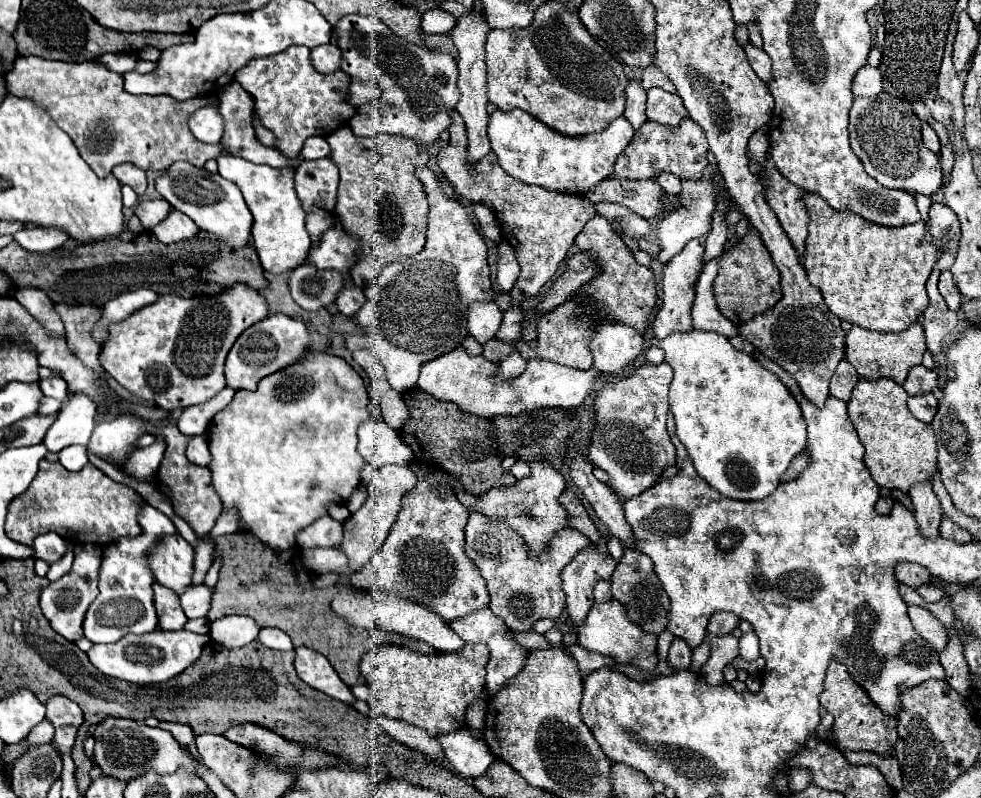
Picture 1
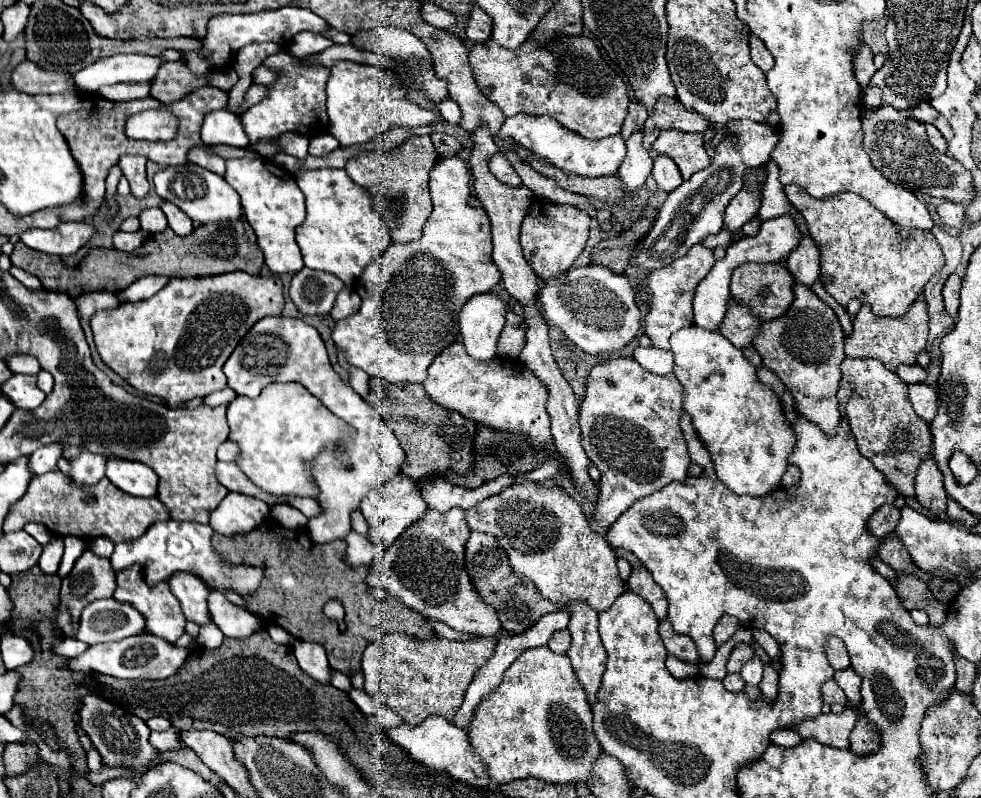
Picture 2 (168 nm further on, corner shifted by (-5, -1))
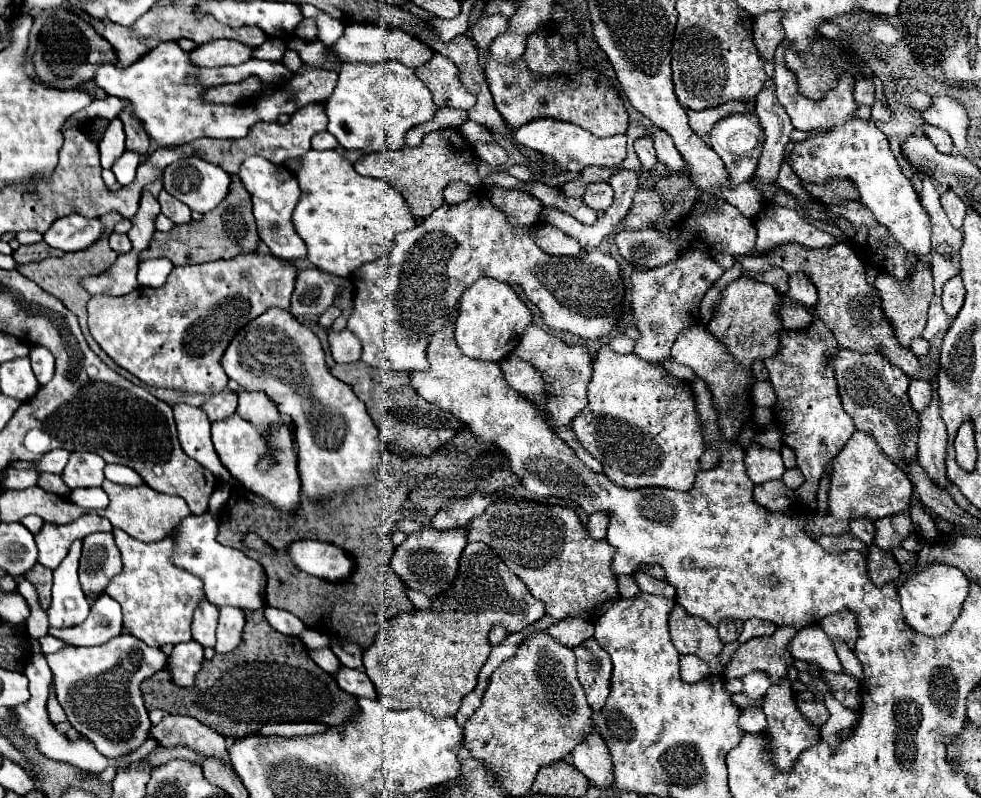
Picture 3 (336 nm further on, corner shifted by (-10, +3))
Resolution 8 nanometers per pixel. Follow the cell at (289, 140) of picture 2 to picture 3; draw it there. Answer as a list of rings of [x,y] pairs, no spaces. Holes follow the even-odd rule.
[[[311,149],[301,157],[295,175],[303,197],[293,213],[293,225],[309,249],[307,259],[325,273],[349,277],[363,263],[387,255],[397,233],[417,225],[401,193],[381,179],[359,175],[337,151]]]

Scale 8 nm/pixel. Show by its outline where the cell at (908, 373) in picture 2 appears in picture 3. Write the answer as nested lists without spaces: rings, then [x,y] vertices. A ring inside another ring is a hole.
[[[837,243],[833,247],[823,247],[823,249],[801,249],[801,245],[783,245],[775,249],[775,253],[741,257],[741,263],[745,271],[753,271],[753,273],[763,273],[773,265],[781,267],[785,273],[797,273],[797,271],[807,273],[819,291],[819,305],[815,305],[815,309],[819,317],[825,323],[829,323],[829,329],[835,333],[835,339],[841,347],[851,351],[861,351],[861,353],[871,353],[875,351],[875,347],[877,349],[883,347],[883,357],[887,357],[909,377],[915,375],[915,371],[919,369],[917,357],[909,349],[897,345],[897,339],[893,337],[893,329],[881,313],[881,301],[877,297],[877,291],[875,287],[867,285],[865,267],[849,243]]]

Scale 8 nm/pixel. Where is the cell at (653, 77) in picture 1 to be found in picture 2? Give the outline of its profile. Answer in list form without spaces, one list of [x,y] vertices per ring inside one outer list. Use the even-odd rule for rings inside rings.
[[[642,103],[630,105],[630,111],[628,111],[628,117],[626,117],[626,121],[624,121],[624,127],[622,127],[622,133],[620,133],[620,135],[624,135],[624,137],[628,139],[632,133],[642,131],[642,127],[644,127],[647,118],[648,111]]]

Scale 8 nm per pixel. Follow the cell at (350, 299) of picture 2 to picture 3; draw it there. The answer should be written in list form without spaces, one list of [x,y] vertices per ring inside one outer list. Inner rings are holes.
[[[331,305],[331,307],[329,307],[329,309],[319,317],[319,325],[325,327],[325,329],[329,329],[329,327],[333,325],[333,321],[335,321],[341,313],[343,313],[343,311],[341,311],[337,305]]]

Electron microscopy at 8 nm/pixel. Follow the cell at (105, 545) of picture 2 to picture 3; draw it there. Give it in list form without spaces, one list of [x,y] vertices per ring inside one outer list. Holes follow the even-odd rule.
[[[113,529],[113,537],[123,557],[123,571],[109,581],[105,593],[119,601],[119,605],[123,607],[125,629],[129,629],[131,635],[139,637],[141,641],[153,647],[161,647],[165,643],[177,645],[183,641],[191,641],[193,611],[205,593],[201,581],[195,575],[177,569],[169,561],[173,541],[165,539],[145,545],[129,537],[121,529]]]

